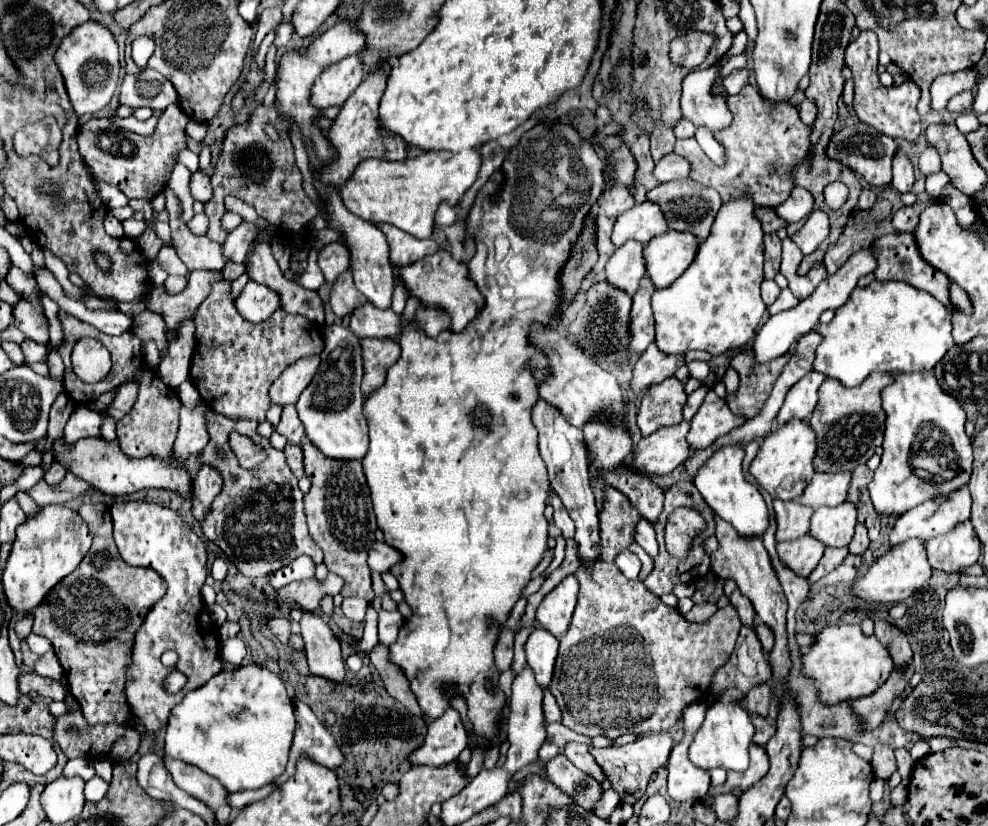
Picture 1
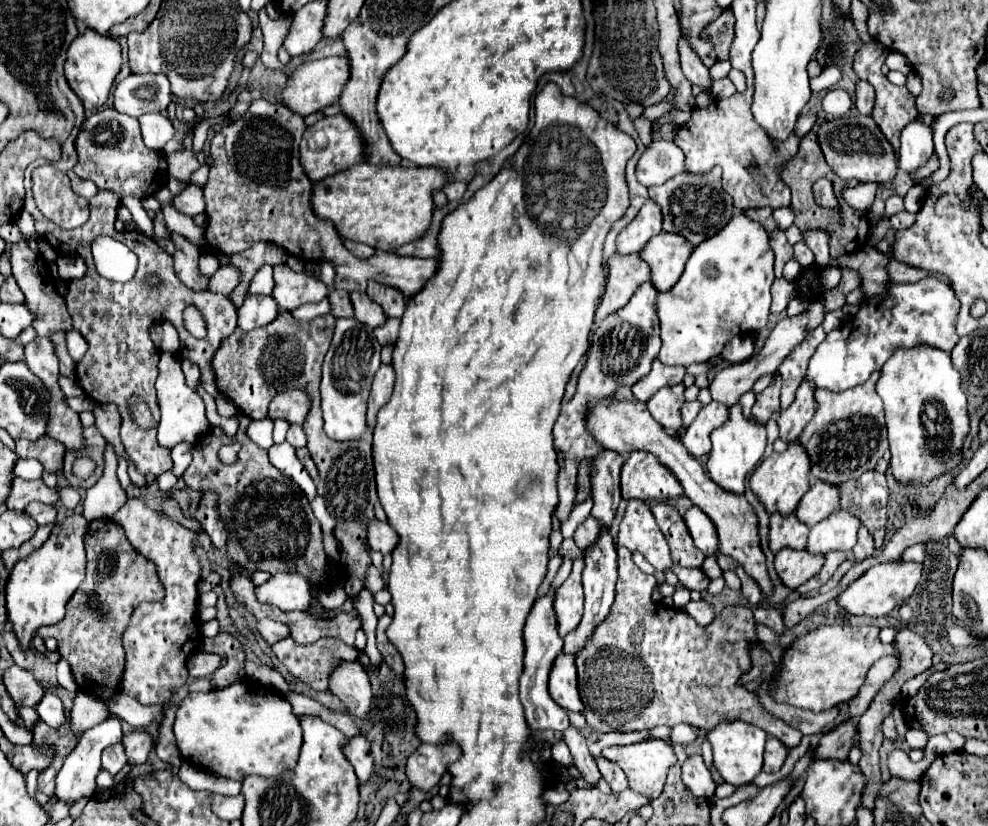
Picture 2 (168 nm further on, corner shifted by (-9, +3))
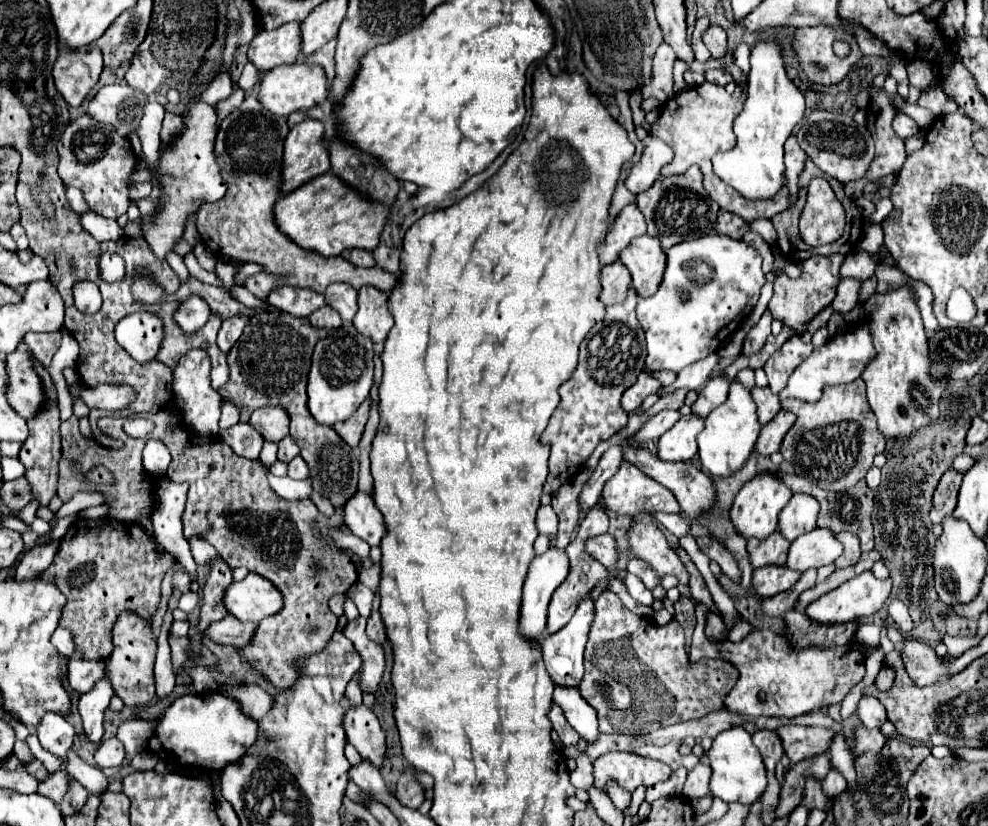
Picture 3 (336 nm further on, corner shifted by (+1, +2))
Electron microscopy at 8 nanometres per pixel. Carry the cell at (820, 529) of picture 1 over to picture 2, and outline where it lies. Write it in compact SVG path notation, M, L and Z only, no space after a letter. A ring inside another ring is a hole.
M842 508L836 510L832 516L822 520L820 524L810 528L808 536L808 550L814 554L826 554L830 550L852 550L856 544L856 532L860 528L860 518L844 512Z

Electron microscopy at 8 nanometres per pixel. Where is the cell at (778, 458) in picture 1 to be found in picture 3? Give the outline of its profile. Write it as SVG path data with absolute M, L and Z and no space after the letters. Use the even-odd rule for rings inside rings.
M758 473L752 477L748 483L742 485L738 491L732 509L730 509L730 521L734 525L734 531L742 535L744 539L756 537L756 539L766 539L770 533L776 531L778 525L778 513L784 509L784 505L790 501L792 491L774 475L770 473Z

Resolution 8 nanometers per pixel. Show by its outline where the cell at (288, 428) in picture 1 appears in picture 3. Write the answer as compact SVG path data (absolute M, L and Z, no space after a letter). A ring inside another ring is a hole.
M284 437L284 439L278 443L278 459L280 459L282 463L290 463L292 457L296 457L298 453L300 453L300 449L298 449L298 445L294 443L292 437Z

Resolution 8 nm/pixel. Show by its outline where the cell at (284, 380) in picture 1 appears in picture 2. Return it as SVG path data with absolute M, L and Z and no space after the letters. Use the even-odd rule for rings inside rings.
M292 388L276 394L268 408L268 418L284 418L290 424L302 424L310 412L310 394L306 388Z

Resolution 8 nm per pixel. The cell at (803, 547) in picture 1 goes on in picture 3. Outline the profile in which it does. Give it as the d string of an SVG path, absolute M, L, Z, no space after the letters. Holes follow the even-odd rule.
M766 565L762 569L756 569L752 575L752 589L760 597L774 597L782 591L792 589L792 585L800 579L800 573L788 569L788 567L776 567Z

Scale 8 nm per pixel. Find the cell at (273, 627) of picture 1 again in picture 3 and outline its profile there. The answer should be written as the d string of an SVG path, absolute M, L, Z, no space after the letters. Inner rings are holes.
M224 617L218 623L212 623L206 629L206 637L212 639L218 645L232 645L232 647L244 647L250 643L256 623L242 623L234 617Z

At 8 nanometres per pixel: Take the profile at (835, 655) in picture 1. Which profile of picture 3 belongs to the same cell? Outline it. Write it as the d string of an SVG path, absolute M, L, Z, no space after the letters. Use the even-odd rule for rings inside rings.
M696 605L697 624L690 645L690 661L696 663L702 657L716 657L734 663L740 671L740 679L734 689L724 697L724 709L748 717L798 717L834 703L840 703L846 693L864 677L864 651L870 645L880 643L878 625L860 625L854 639L846 647L822 651L820 647L794 649L790 641L770 629L754 629L744 641L732 643L710 643L706 639L706 605ZM848 657L848 667L846 667ZM764 691L766 701L760 701L758 695Z

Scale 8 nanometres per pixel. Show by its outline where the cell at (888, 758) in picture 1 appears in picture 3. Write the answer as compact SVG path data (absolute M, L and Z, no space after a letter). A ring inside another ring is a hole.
M862 697L858 703L858 717L868 729L876 729L886 721L886 709L876 697Z

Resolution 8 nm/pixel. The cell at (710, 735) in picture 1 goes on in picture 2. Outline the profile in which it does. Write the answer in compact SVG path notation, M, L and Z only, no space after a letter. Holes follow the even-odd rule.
M732 720L732 722L720 722L716 728L706 732L706 740L712 746L714 752L714 766L720 772L720 776L734 784L734 786L744 786L748 784L762 768L762 752L764 752L764 742L766 742L766 732L746 724L742 720Z

